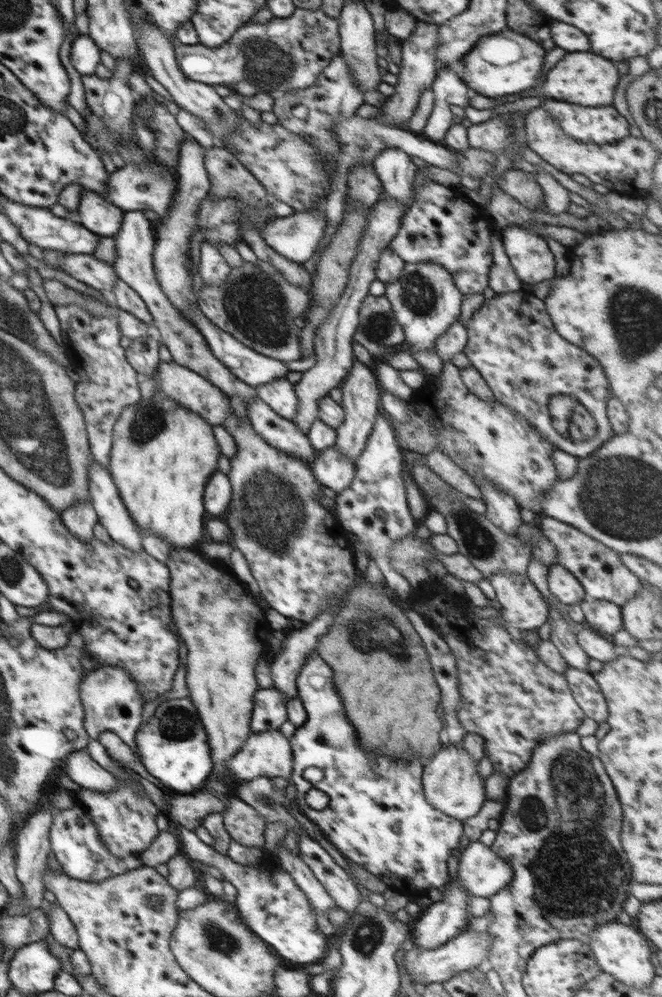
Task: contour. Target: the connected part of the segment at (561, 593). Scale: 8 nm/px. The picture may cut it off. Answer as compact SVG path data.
M558 563L549 568L547 579L549 591L565 605L580 603L587 597L581 582Z

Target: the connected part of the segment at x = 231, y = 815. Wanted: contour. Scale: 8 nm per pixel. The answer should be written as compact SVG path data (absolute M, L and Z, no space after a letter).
M233 798L223 811L223 823L234 842L244 846L264 846L266 819L241 799Z

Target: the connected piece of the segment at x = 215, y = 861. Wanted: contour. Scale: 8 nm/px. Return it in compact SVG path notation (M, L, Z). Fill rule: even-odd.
M171 820L171 829L177 832L181 842L180 852L186 854L194 863L203 863L216 867L227 882L230 882L237 890L235 898L235 907L239 912L241 920L249 927L249 929L256 933L264 942L266 942L272 950L282 957L284 960L302 964L314 964L322 962L328 954L328 944L326 943L327 936L319 929L318 922L316 922L316 911L310 908L308 897L302 892L293 881L294 878L280 868L279 872L275 869L260 872L259 865L254 867L242 866L234 859L231 859L225 854L216 852L210 845L202 842L192 830Z

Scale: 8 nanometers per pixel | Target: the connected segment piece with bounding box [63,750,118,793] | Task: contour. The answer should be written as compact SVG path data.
M86 750L70 753L63 768L65 775L81 788L103 793L118 788L116 778L92 760Z

